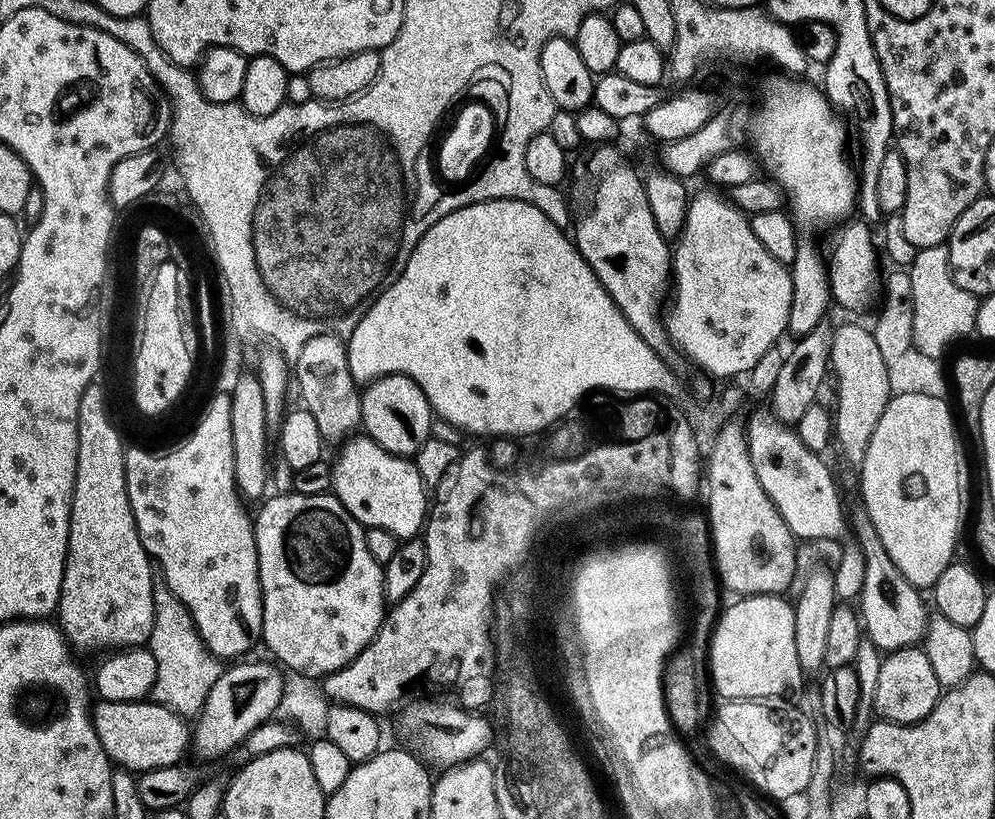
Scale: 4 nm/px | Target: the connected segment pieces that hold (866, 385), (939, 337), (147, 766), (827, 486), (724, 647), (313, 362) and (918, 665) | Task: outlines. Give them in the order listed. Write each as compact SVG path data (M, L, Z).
M844 324L833 331L828 359L840 395L840 405L834 408L834 444L840 447L846 463L858 466L870 446L870 438L874 438L874 426L878 426L882 410L893 397L888 364L882 360L872 332L860 324Z
M945 243L919 249L908 264L914 302L913 347L930 357L943 357L946 346L956 336L972 334L976 327L979 297L955 285L950 275L949 250Z
M100 698L91 705L90 715L98 742L102 742L102 750L109 761L135 774L179 765L184 760L183 756L190 752L189 721L166 706L152 703L151 699Z
M768 410L756 412L746 420L746 435L754 474L758 474L762 490L766 490L770 502L774 502L797 541L842 537L844 530L846 532L846 507L840 501L831 470L820 457L823 455L809 448L795 427L783 424Z
M777 594L775 596L746 596L737 599L737 604L732 604L723 609L722 615L715 623L715 629L711 634L710 639L710 680L713 684L716 683L716 688L721 692L725 701L732 700L766 700L771 701L772 696L780 696L784 691L796 692L803 686L806 680L806 673L800 668L798 662L798 650L794 650L794 607L791 603L784 601L783 595Z
M336 334L314 336L302 346L301 352L294 360L294 388L295 391L296 388L300 391L299 403L302 407L314 414L318 430L322 430L322 438L326 442L344 442L361 427L362 392L350 374L345 341L339 340Z
M923 647L899 648L883 657L881 670L878 671L873 709L879 719L889 720L891 724L916 724L925 720L930 710L934 710L941 695L938 677L934 675L930 658L926 658Z

